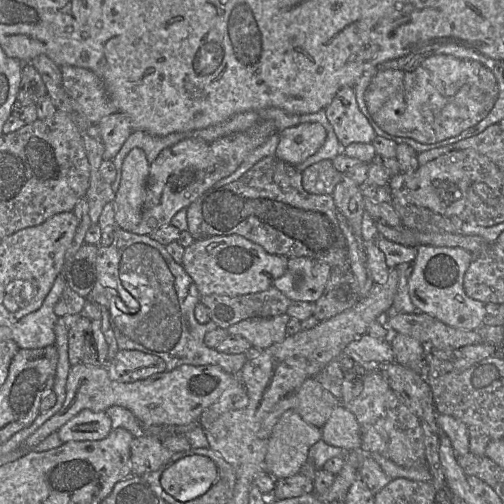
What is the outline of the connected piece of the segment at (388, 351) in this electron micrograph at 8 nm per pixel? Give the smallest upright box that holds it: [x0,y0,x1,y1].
[343,333,395,365]

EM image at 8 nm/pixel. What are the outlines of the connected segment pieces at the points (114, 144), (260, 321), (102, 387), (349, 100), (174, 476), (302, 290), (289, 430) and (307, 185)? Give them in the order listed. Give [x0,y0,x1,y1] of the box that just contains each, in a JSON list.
[[97,112,133,160],[227,313,290,350],[26,363,240,452],[325,86,377,149],[160,456,217,502],[273,257,332,303],[266,410,321,480],[302,160,344,195]]

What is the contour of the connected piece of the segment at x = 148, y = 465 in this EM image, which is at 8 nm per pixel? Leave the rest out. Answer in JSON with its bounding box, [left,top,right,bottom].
[131,434,173,476]

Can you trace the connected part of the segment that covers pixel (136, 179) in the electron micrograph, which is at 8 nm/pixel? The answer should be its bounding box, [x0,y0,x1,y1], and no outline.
[114,148,150,231]

